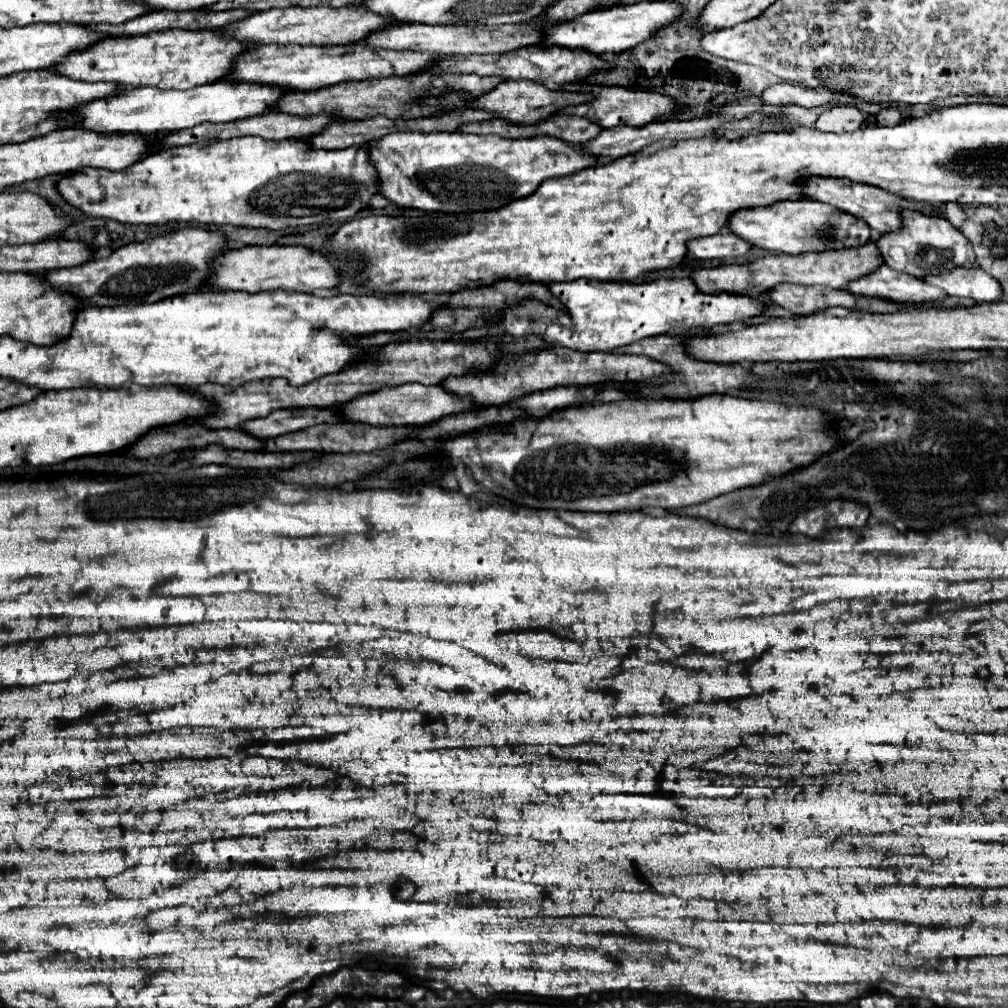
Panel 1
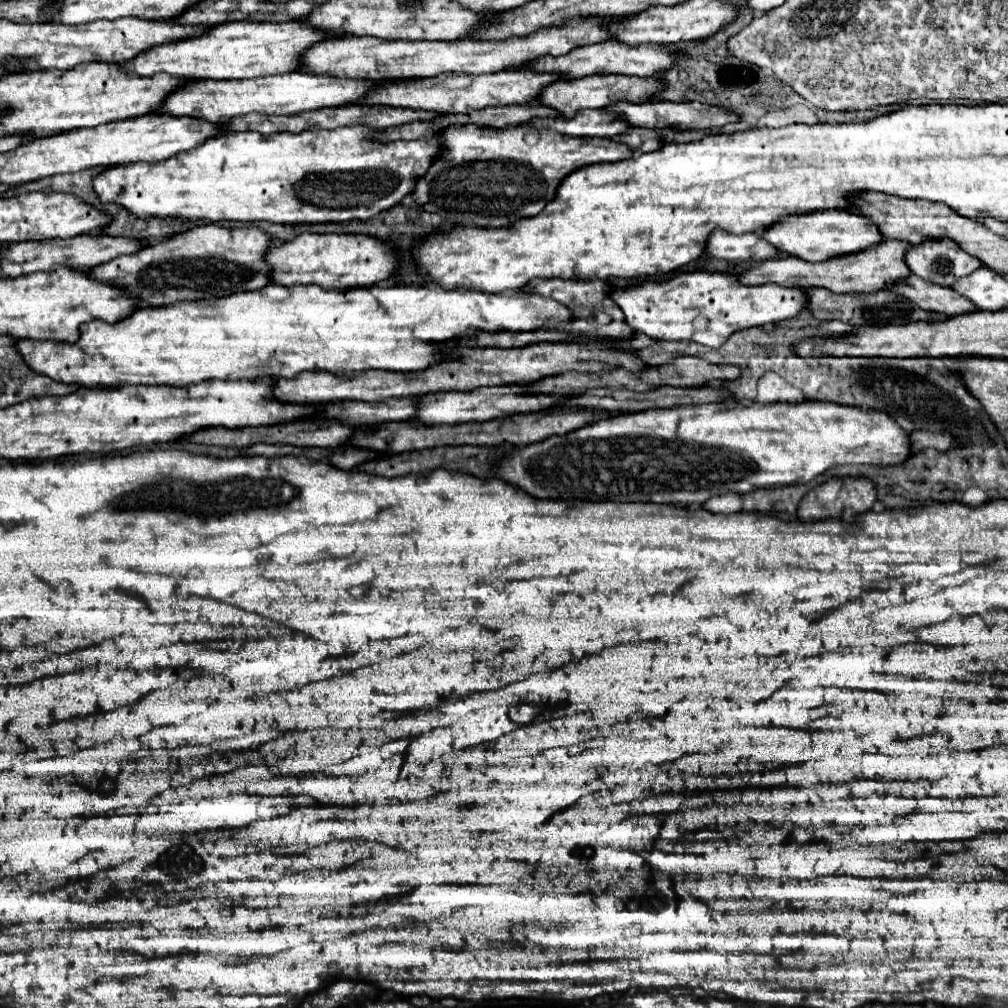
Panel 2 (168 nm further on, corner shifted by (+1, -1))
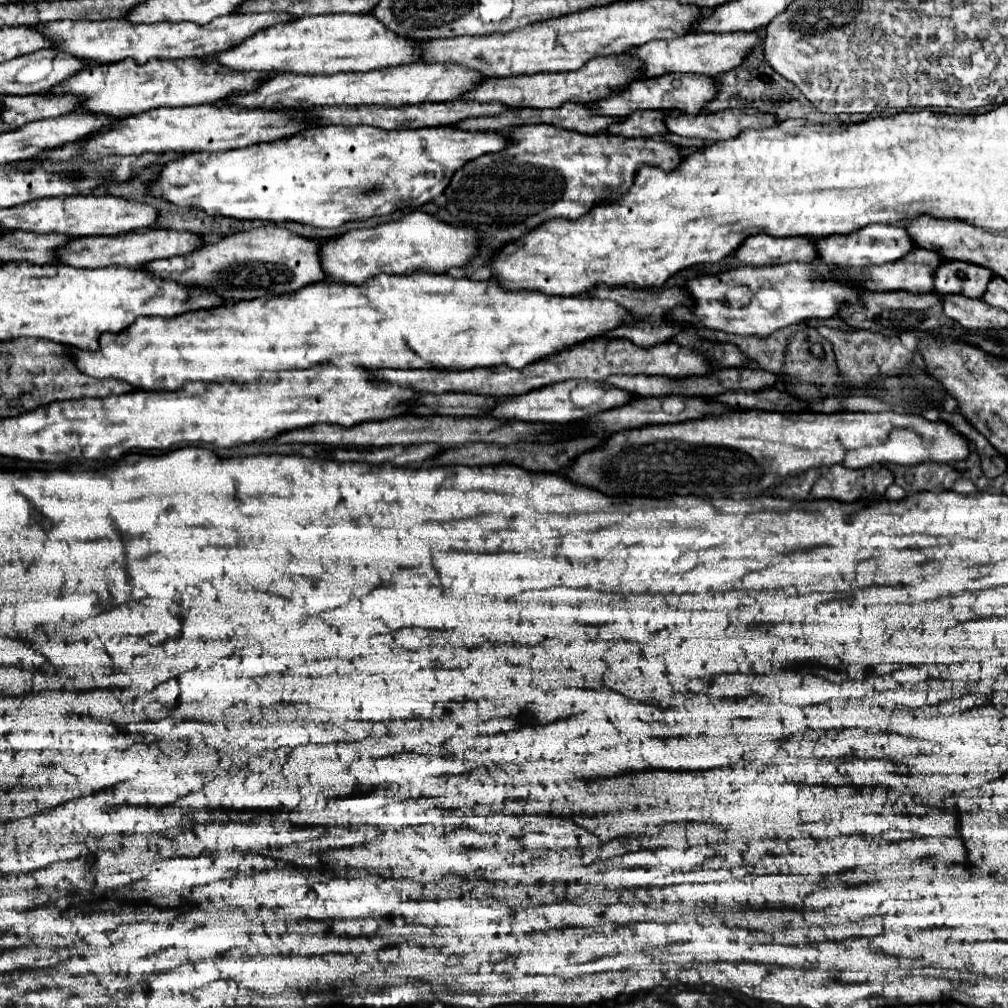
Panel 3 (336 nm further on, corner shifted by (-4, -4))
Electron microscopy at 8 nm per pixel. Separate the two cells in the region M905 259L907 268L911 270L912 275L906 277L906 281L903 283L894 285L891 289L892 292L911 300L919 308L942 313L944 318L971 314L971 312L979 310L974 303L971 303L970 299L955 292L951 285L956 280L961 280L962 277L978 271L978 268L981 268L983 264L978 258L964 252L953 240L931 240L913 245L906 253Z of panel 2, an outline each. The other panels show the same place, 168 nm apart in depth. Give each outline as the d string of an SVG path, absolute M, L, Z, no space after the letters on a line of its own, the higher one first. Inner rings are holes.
M931 240L911 246L905 256L907 268L928 282L951 287L956 280L978 271L983 266L959 248L953 240Z
M916 275L906 277L906 281L894 285L891 291L911 300L919 308L942 313L944 318L971 314L979 310L970 299L959 295L953 288L928 282Z

